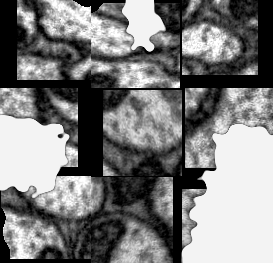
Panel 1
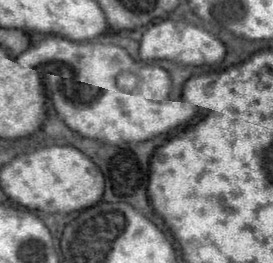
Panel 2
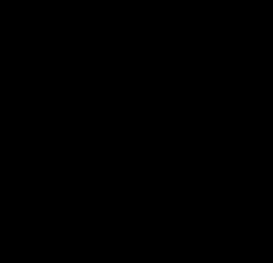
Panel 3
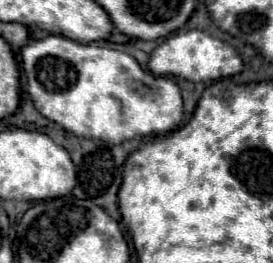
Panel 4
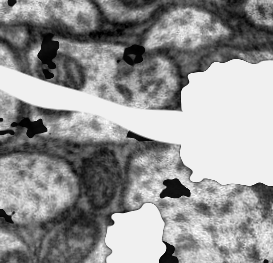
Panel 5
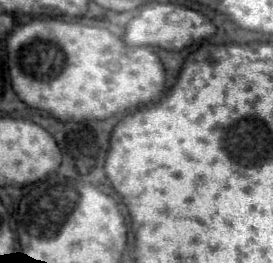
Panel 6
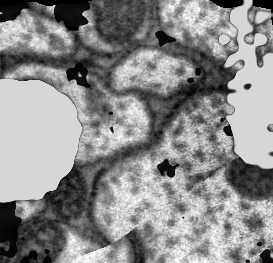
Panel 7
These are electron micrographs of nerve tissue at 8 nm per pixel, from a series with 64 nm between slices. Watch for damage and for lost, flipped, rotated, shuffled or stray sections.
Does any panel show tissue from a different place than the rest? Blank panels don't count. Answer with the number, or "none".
none

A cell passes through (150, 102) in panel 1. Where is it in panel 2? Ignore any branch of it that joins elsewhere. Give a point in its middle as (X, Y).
(102, 95)

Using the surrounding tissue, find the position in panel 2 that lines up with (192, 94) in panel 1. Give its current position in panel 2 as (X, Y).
(157, 93)

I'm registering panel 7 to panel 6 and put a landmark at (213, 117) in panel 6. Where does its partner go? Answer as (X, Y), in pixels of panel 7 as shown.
(201, 163)

